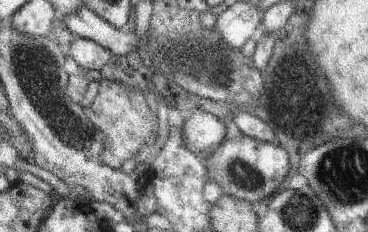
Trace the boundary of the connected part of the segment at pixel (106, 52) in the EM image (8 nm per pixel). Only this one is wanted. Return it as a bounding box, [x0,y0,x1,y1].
[69,36,113,71]

